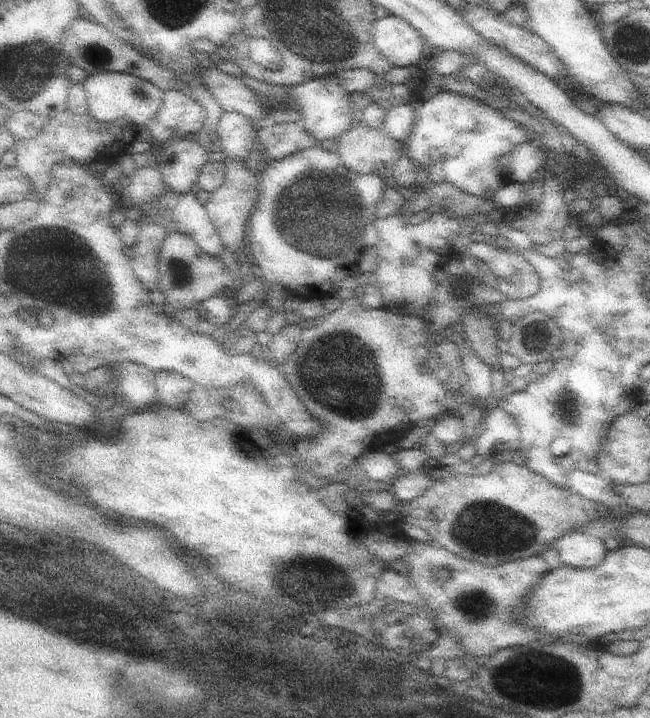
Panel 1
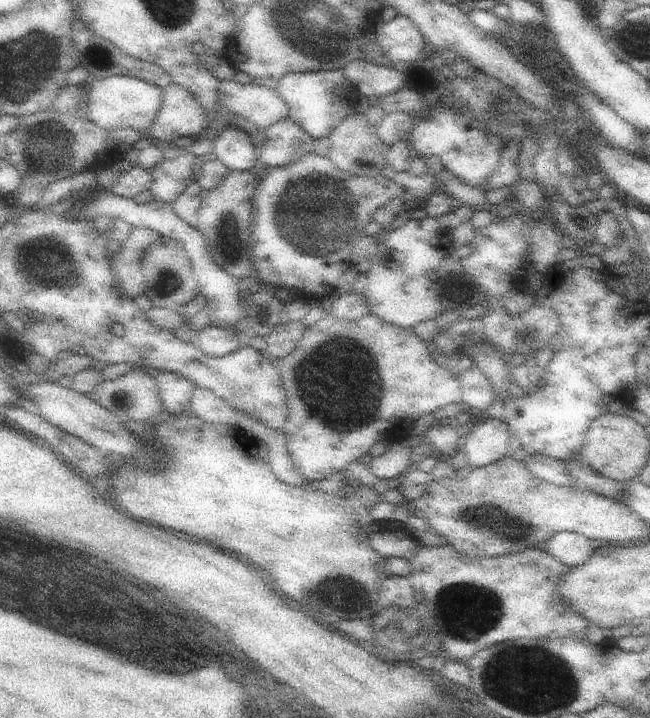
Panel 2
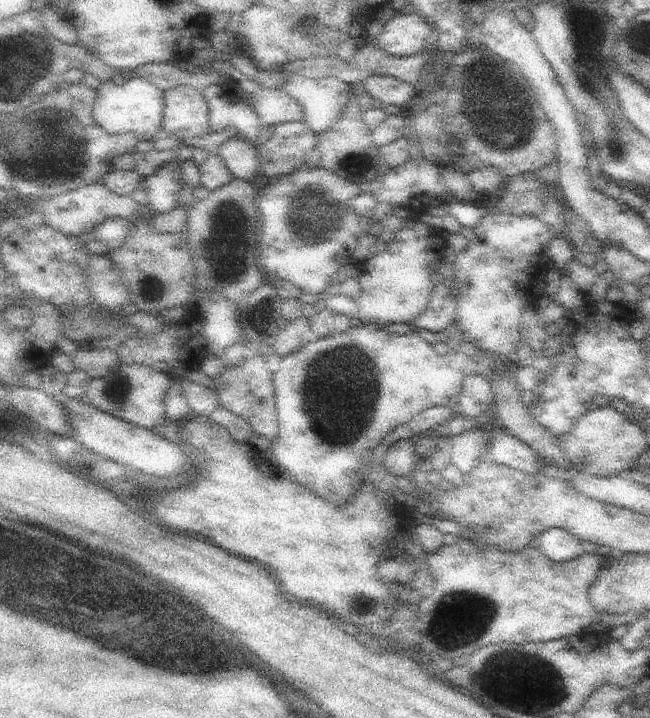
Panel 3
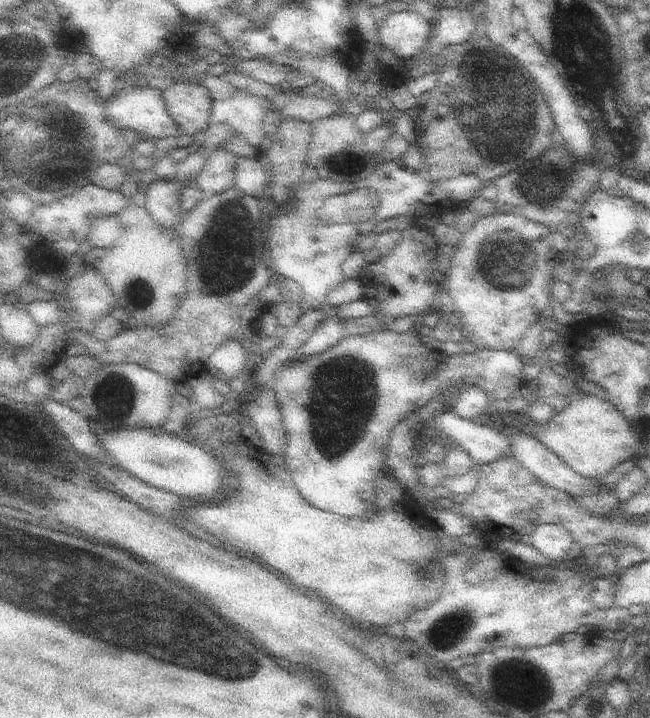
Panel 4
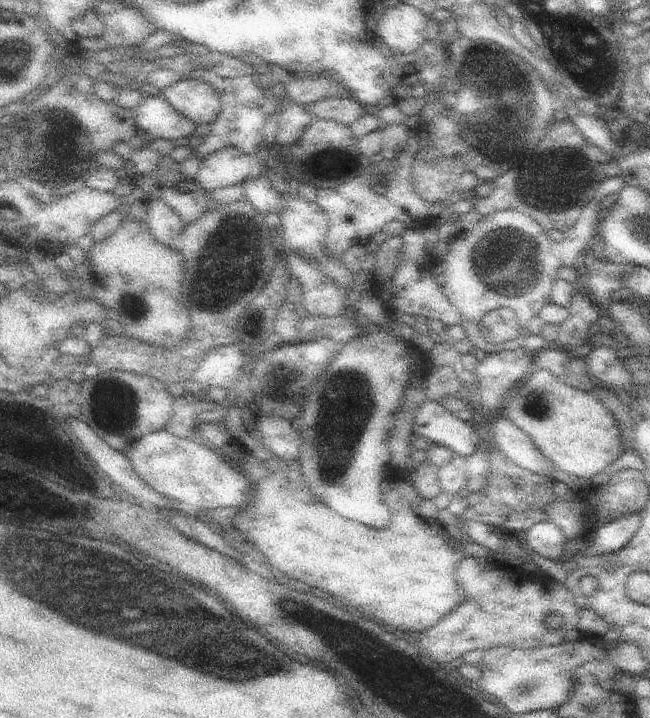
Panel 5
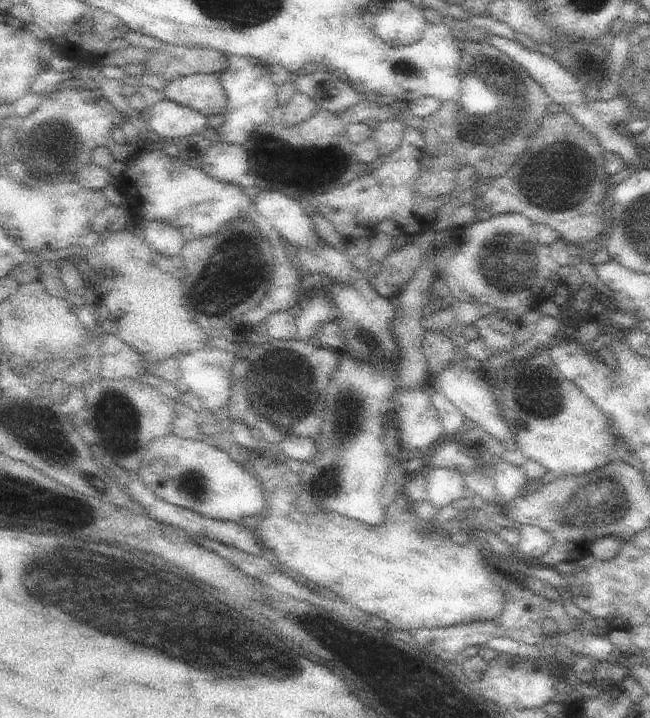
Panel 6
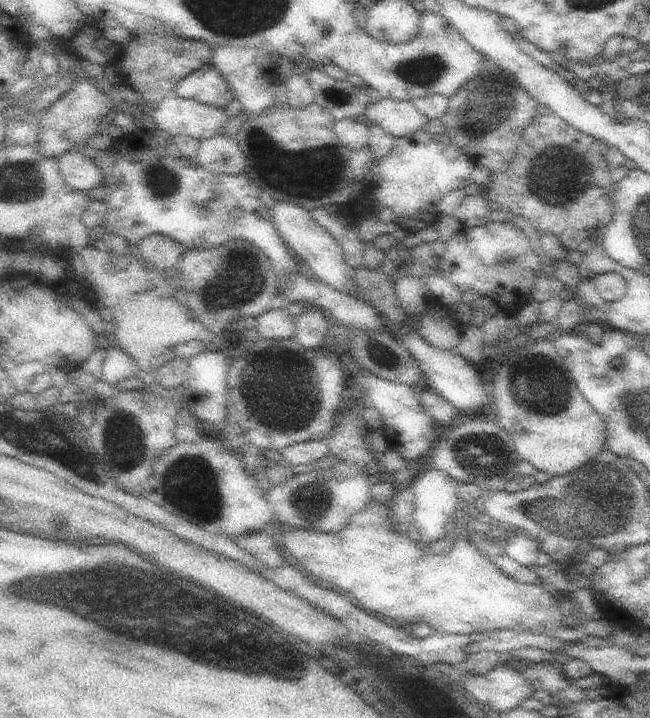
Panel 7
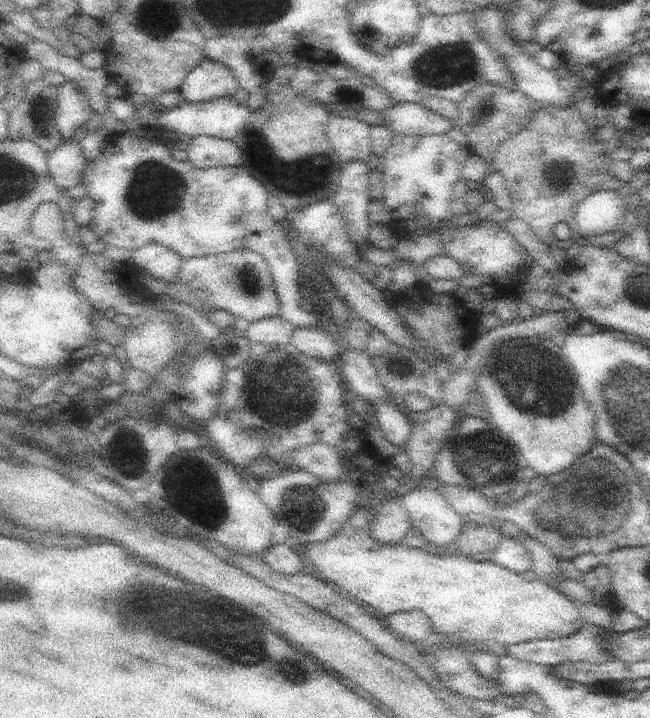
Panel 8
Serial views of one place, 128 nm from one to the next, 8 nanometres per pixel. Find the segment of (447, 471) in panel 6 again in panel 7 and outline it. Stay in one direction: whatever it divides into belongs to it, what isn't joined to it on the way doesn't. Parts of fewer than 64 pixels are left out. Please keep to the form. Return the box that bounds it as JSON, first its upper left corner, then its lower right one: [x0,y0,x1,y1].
[412,466,462,545]

